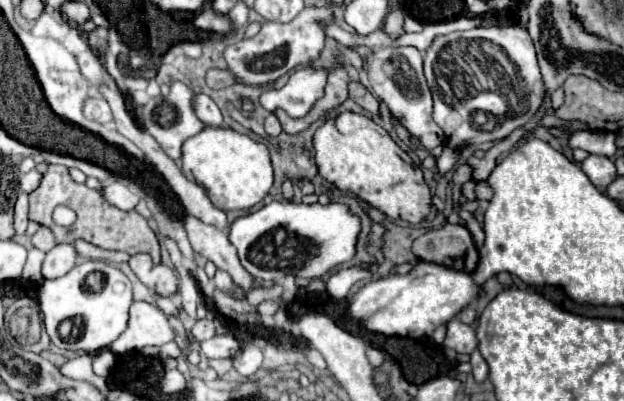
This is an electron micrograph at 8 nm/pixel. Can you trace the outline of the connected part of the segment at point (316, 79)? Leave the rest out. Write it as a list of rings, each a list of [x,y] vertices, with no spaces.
[[[298,68],[284,88],[268,88],[262,92],[262,106],[268,110],[284,108],[292,118],[302,118],[306,108],[310,110],[312,104],[324,94],[328,70],[320,68]]]

